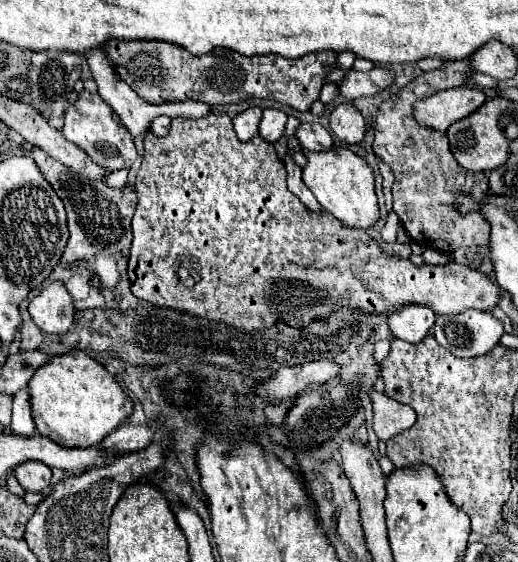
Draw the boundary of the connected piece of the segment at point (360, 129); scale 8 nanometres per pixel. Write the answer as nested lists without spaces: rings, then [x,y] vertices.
[[[339,103],[329,115],[331,131],[345,143],[359,143],[365,135],[365,119],[353,103]]]

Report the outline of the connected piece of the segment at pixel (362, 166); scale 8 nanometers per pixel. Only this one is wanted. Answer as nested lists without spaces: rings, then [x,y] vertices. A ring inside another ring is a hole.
[[[333,147],[323,153],[307,153],[307,165],[303,167],[303,181],[317,197],[321,207],[339,219],[345,227],[369,229],[379,221],[379,205],[373,187],[373,171],[363,157],[355,155],[351,149]]]

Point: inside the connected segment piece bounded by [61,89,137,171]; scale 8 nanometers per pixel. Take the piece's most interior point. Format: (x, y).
(90, 123)

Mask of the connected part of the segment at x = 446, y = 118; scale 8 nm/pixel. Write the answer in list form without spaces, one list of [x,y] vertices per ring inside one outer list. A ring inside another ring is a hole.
[[[478,88],[443,89],[427,99],[419,99],[413,105],[413,117],[423,127],[447,131],[457,119],[467,117],[485,101],[485,93]]]

